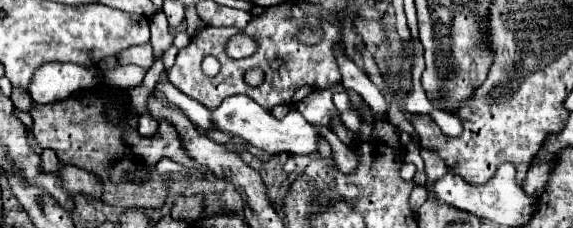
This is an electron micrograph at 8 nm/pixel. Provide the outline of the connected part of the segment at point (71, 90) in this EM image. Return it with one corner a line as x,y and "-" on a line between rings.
43,64
31,80
29,94
37,104
51,104
93,86
95,68
83,68
79,64

